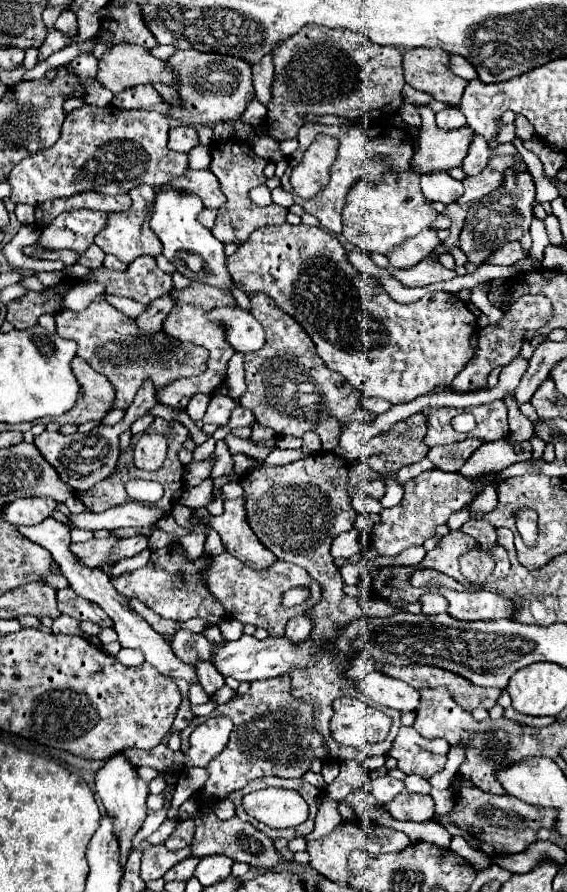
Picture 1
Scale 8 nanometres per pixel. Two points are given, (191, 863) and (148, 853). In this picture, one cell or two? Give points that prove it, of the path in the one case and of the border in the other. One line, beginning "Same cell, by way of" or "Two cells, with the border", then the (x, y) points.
Two cells, with the border (163, 879), (163, 876), (173, 866), (175, 866), (177, 862), (180, 862), (181, 860), (184, 860), (185, 858), (191, 856)

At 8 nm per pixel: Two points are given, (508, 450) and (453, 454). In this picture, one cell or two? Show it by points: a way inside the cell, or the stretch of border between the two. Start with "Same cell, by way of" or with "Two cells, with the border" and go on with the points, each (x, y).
Two cells, with the border (461, 471), (463, 464), (465, 464), (465, 462), (473, 455), (473, 452), (476, 452), (477, 448), (480, 448), (481, 444), (484, 444), (484, 442)

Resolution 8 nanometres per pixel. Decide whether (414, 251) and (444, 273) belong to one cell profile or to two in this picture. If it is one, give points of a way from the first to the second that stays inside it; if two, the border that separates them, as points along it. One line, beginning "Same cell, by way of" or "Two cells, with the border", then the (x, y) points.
Two cells, with the border (390, 267), (399, 270), (414, 268), (423, 260), (426, 260), (434, 251), (439, 250)

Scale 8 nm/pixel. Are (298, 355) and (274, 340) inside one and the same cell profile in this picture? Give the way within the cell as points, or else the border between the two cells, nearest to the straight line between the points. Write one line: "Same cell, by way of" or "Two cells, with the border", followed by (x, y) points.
Same cell, by way of (287, 349)

